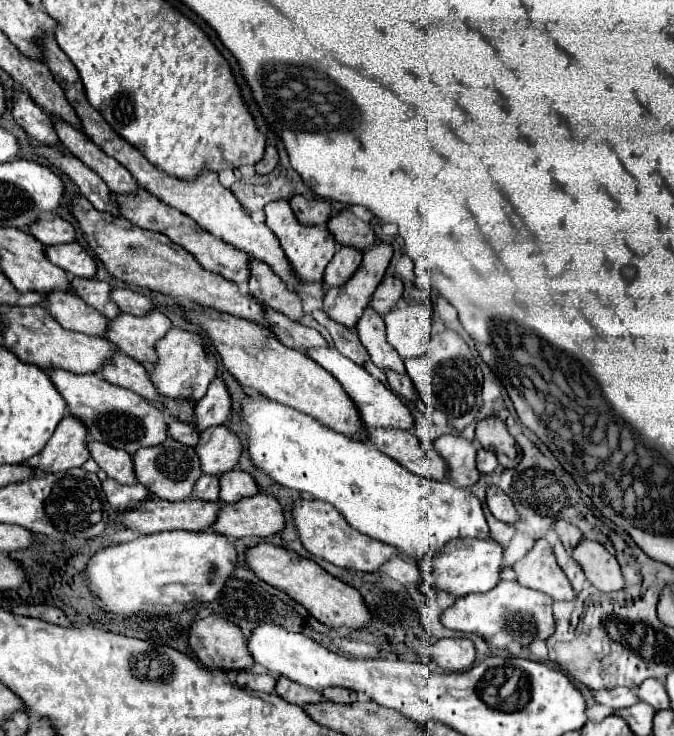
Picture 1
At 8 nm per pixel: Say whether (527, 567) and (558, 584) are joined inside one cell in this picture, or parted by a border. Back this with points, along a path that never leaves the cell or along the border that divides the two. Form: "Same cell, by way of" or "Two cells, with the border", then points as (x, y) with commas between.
Same cell, by way of (542, 572)

